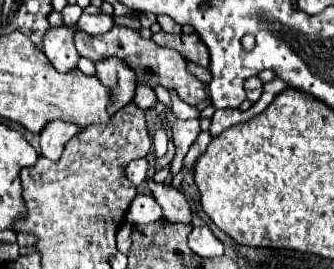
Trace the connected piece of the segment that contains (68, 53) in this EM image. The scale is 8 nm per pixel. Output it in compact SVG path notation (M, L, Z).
M50 26L44 34L44 54L58 72L76 68L78 52L74 48L74 30L70 26Z

